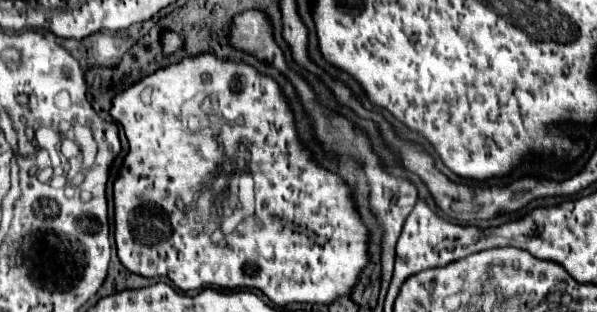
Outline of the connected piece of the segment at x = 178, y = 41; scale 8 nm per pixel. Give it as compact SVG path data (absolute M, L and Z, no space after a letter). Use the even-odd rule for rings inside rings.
M168 30L168 32L162 34L162 40L160 40L160 42L162 42L162 52L164 52L164 56L170 56L170 54L176 54L176 52L184 50L186 38L184 38L182 34L176 34L176 32Z

